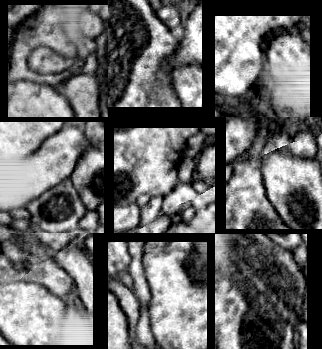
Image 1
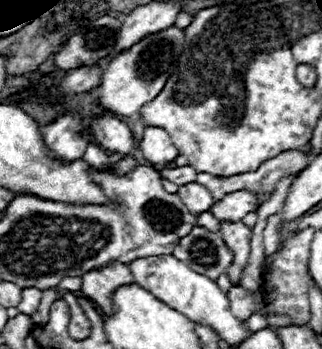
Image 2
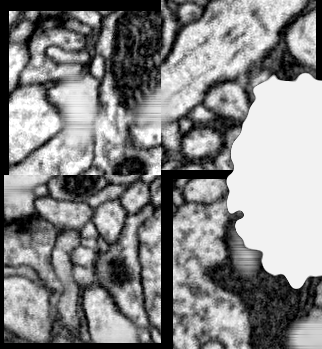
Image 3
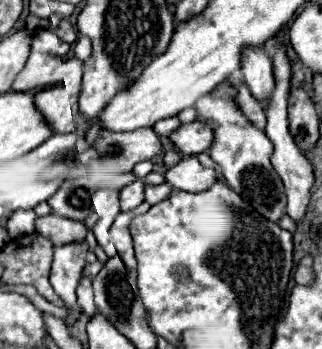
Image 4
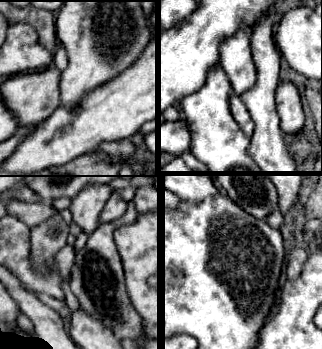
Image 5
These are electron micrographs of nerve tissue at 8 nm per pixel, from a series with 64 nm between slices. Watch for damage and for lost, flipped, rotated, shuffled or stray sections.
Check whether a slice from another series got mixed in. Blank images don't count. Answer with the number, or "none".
none

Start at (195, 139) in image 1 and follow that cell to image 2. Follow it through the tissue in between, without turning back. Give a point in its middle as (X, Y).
(96, 156)

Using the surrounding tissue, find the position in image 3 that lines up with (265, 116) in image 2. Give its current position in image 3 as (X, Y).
(192, 296)

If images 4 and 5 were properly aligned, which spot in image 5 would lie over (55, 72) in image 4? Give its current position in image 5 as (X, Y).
(29, 55)

